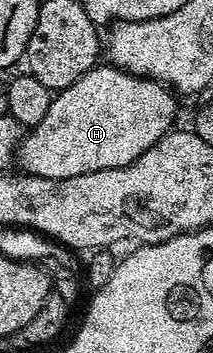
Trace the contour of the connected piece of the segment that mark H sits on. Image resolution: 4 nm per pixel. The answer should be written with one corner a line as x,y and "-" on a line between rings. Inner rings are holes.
99,64
91,68
88,72
84,72
84,76
80,76
80,80
76,80
76,84
72,84
67,90
57,91
51,97
50,107
44,120
40,120
38,126
33,127
23,137
18,144
18,153
16,162
25,173
34,174
37,178
67,178
68,176
84,176
84,172
100,172
108,168
124,168
128,164
132,164
132,160
139,158
144,152
148,152
148,148
152,148
156,144
156,140
160,140
175,125
174,117
178,114
178,102
175,91
168,86
163,86
161,82
153,82
151,78
139,78
137,74
130,74
126,70
119,70
118,67
109,64

